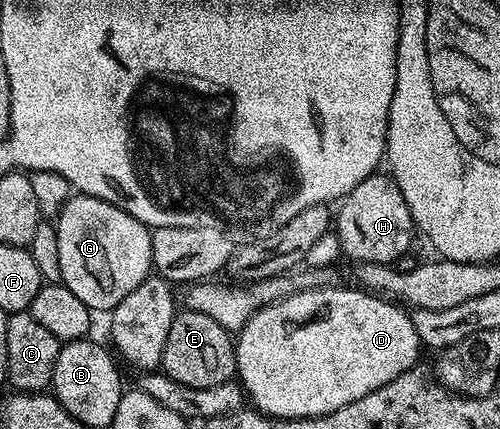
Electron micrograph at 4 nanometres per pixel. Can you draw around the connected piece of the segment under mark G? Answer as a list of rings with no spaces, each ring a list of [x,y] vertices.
[[[73,194],[68,204],[60,210],[54,219],[56,232],[58,233],[58,262],[62,265],[60,278],[65,287],[78,297],[93,312],[111,312],[126,297],[126,293],[134,293],[138,285],[142,285],[144,279],[149,278],[153,270],[152,250],[150,249],[150,228],[144,223],[139,223],[130,213],[110,205],[93,195]]]

